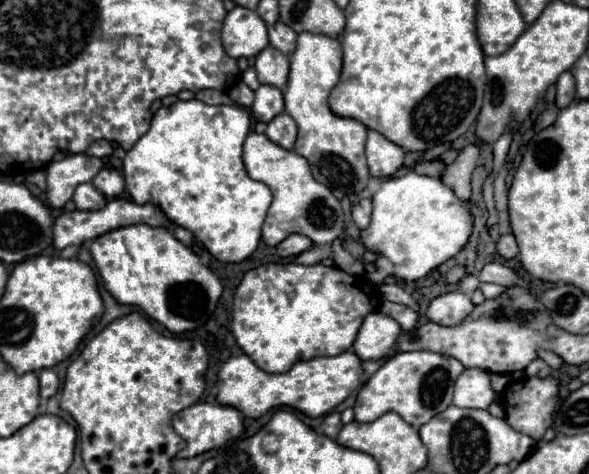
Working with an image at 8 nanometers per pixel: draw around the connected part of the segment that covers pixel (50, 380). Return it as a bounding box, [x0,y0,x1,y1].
[39,369,59,399]

